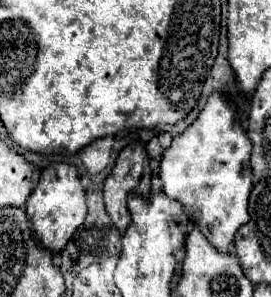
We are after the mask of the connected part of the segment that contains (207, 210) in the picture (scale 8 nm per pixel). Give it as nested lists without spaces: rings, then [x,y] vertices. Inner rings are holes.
[[[214,92],[198,120],[180,136],[160,160],[162,192],[182,204],[186,216],[202,230],[208,242],[220,252],[230,254],[234,234],[250,220],[248,196],[252,190],[250,172],[250,140],[242,130],[236,108],[228,104],[222,94]]]

